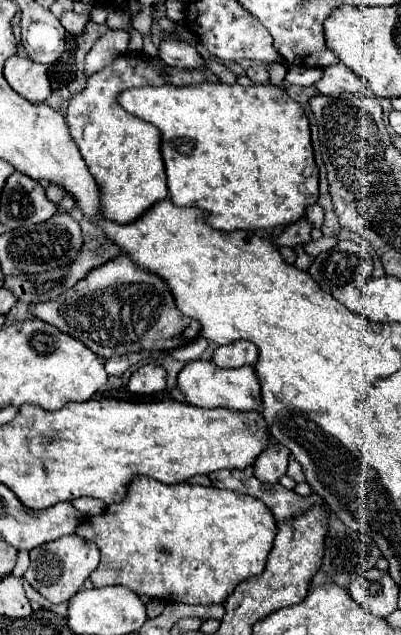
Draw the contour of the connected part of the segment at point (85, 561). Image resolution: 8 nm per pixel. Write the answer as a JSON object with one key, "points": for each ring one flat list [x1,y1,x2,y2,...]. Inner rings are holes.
{"points":[[75,533,65,535,65,537,61,537,57,541,51,541,51,543,39,545,37,549,31,549,29,557,31,557,31,565,29,565,29,569,25,571,23,577,29,581,29,585,35,591,39,591,51,603,63,603,69,597,73,597,73,593,77,593,81,589,85,579,99,565,97,545,81,539]]}

